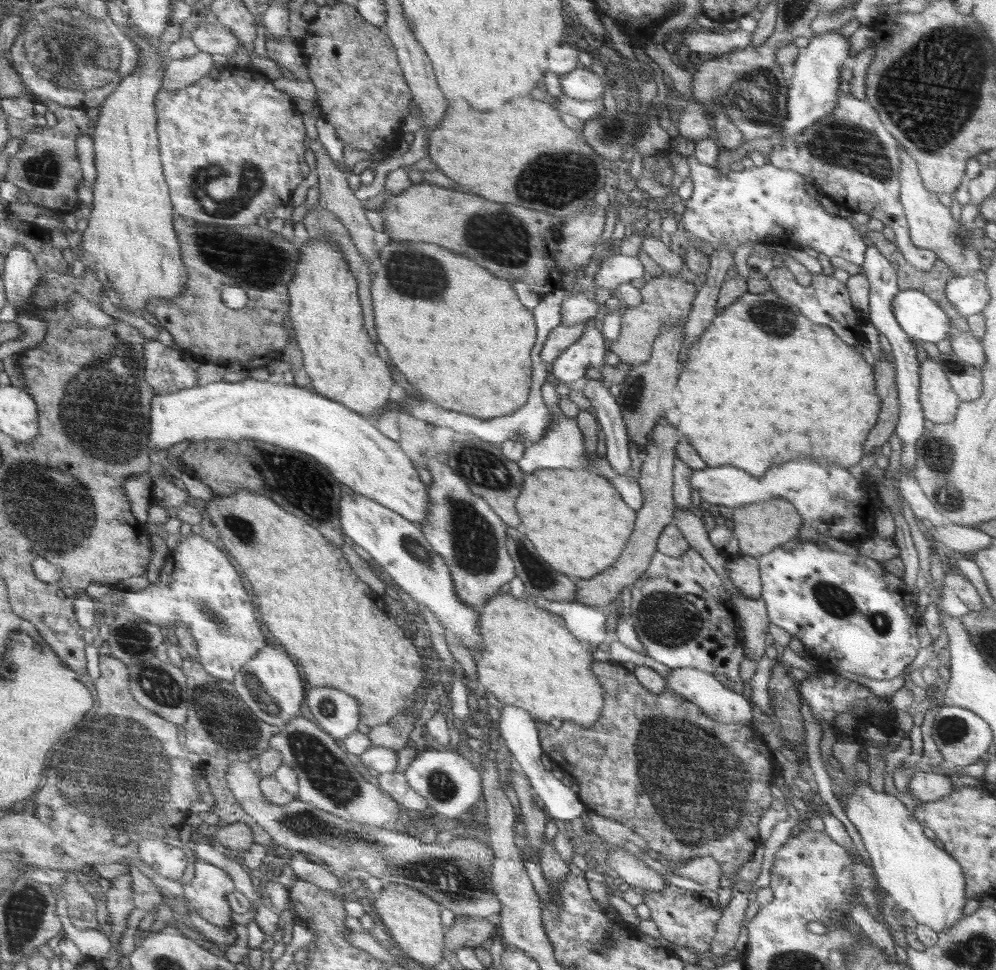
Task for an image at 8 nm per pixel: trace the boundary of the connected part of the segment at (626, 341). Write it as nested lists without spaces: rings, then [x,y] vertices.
[[[666,272],[657,277],[647,277],[639,291],[642,302],[638,306],[627,306],[621,314],[620,335],[608,345],[608,352],[614,352],[619,356],[620,362],[632,366],[641,365],[650,359],[654,340],[660,336],[662,328],[686,324],[698,295],[696,286],[689,283],[688,275],[671,275]]]

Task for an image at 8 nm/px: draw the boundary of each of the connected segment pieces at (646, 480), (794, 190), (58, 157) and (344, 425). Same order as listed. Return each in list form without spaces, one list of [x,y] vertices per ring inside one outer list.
[[[671,417],[661,420],[650,436],[652,442],[647,444],[646,454],[642,454],[643,464],[638,484],[642,489],[643,505],[637,510],[639,518],[635,532],[632,532],[626,551],[606,571],[589,579],[576,579],[577,601],[587,605],[605,606],[616,599],[616,596],[625,588],[631,588],[635,580],[646,572],[650,566],[652,555],[658,551],[659,537],[675,516],[674,499],[674,467],[675,448],[678,446],[677,429]]]
[[[694,155],[687,157],[687,163],[690,166],[690,176],[694,188],[692,198],[686,200],[686,210],[681,214],[679,220],[680,231],[675,237],[686,248],[690,246],[686,241],[689,240],[690,235],[690,238],[702,240],[706,247],[713,248],[714,251],[728,247],[734,256],[736,248],[740,244],[745,242],[758,244],[770,235],[778,237],[782,244],[786,244],[787,248],[800,248],[800,245],[808,246],[808,248],[813,248],[816,252],[825,254],[829,258],[840,256],[848,262],[859,265],[865,262],[866,244],[864,244],[862,236],[858,234],[858,230],[852,228],[848,224],[848,220],[838,218],[838,215],[826,214],[822,204],[807,195],[804,186],[810,184],[810,181],[802,173],[776,168],[775,165],[766,162],[765,165],[759,167],[743,168],[740,172],[730,171],[726,175],[720,175],[718,168],[700,164]]]
[[[53,100],[42,102],[56,114],[58,124],[53,127],[37,127],[26,134],[22,148],[12,157],[7,180],[28,191],[32,203],[57,212],[74,212],[82,204],[78,197],[78,186],[84,180],[80,164],[80,152],[76,140],[80,136],[94,136],[94,120],[88,107],[62,106]]]
[[[247,377],[238,382],[220,381],[206,386],[196,385],[194,388],[179,390],[164,396],[158,395],[153,404],[152,416],[152,448],[168,450],[176,444],[190,441],[202,443],[212,440],[248,440],[256,438],[262,442],[274,444],[277,448],[294,449],[313,456],[330,470],[332,476],[349,486],[358,494],[363,494],[386,508],[391,508],[400,516],[421,525],[428,520],[431,497],[426,494],[426,486],[418,480],[418,472],[410,457],[394,440],[380,434],[368,417],[360,415],[354,409],[339,404],[339,401],[315,393],[311,388],[289,385],[282,381],[261,381]]]

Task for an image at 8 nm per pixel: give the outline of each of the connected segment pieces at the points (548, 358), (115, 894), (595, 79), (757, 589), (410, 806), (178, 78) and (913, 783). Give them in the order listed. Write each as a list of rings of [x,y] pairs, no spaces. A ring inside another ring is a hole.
[[[587,321],[565,327],[560,323],[556,328],[553,328],[542,345],[539,359],[551,367],[558,356],[562,354],[562,351],[566,350],[566,348],[582,336],[586,323]]]
[[[131,873],[112,880],[112,889],[106,895],[111,922],[109,924],[113,935],[118,936],[128,931],[128,916],[137,909],[134,898],[134,878]]]
[[[572,70],[559,75],[559,81],[563,94],[578,100],[601,99],[606,88],[610,88],[608,77],[599,77],[592,70]]]
[[[736,555],[726,563],[727,577],[739,588],[739,592],[748,598],[759,600],[761,596],[761,578],[757,557]]]
[[[404,772],[379,773],[377,778],[381,789],[388,793],[398,804],[402,804],[408,812],[416,814],[430,811],[426,799],[409,785]]]
[[[200,51],[198,56],[192,58],[176,60],[167,68],[164,87],[174,92],[191,87],[195,82],[208,76],[216,66],[214,56],[206,51]]]
[[[920,772],[914,774],[914,778],[910,780],[910,789],[913,798],[918,802],[934,802],[954,789],[959,788],[956,778],[953,776],[942,776],[933,772]]]

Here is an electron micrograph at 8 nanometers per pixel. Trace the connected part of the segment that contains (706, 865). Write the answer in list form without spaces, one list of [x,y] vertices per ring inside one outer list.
[[[698,857],[674,868],[674,874],[698,882],[705,893],[717,892],[720,882],[723,882],[721,865],[712,857]]]

